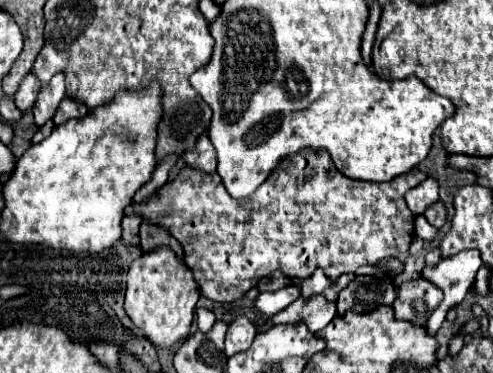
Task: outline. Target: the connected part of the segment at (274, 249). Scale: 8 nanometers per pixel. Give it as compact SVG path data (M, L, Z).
M302 149L302 151L298 151L296 155L290 155L290 157L282 159L282 161L278 163L278 167L270 173L268 181L264 181L264 185L260 185L260 189L256 189L256 193L252 193L252 197L244 197L244 199L236 201L236 199L224 189L224 183L222 183L222 179L220 179L218 173L204 173L204 171L198 171L198 169L192 169L192 167L186 165L186 167L182 167L182 169L178 171L178 175L176 175L172 181L166 181L166 183L158 189L156 197L152 197L152 199L148 199L148 201L144 201L144 203L140 203L140 205L132 203L132 205L126 209L126 215L136 213L136 215L142 215L142 217L148 219L148 221L156 221L158 225L166 227L166 229L180 241L180 245L182 245L182 249L184 249L186 263L190 265L190 269L196 271L196 281L198 281L200 287L202 287L202 295L204 295L206 299L210 299L210 301L234 303L234 301L242 299L244 293L246 293L248 289L256 287L258 281L260 281L262 277L270 277L274 271L282 271L282 273L284 273L286 277L290 277L290 279L294 279L294 277L296 277L296 279L306 279L306 277L310 277L310 275L316 271L316 267L320 267L320 269L324 269L326 277L330 277L332 281L336 281L342 273L354 273L360 265L376 265L380 259L404 255L404 253L408 251L408 247L410 247L410 241L414 239L414 219L416 219L416 215L406 207L404 193L410 191L412 187L420 185L426 177L428 177L426 173L422 173L422 171L418 171L418 169L412 169L412 171L400 175L400 177L394 177L390 183L384 183L384 185L366 183L366 181L356 181L356 179L344 177L342 173L338 173L338 169L334 167L330 155L328 155L324 149L322 149L322 151Z

